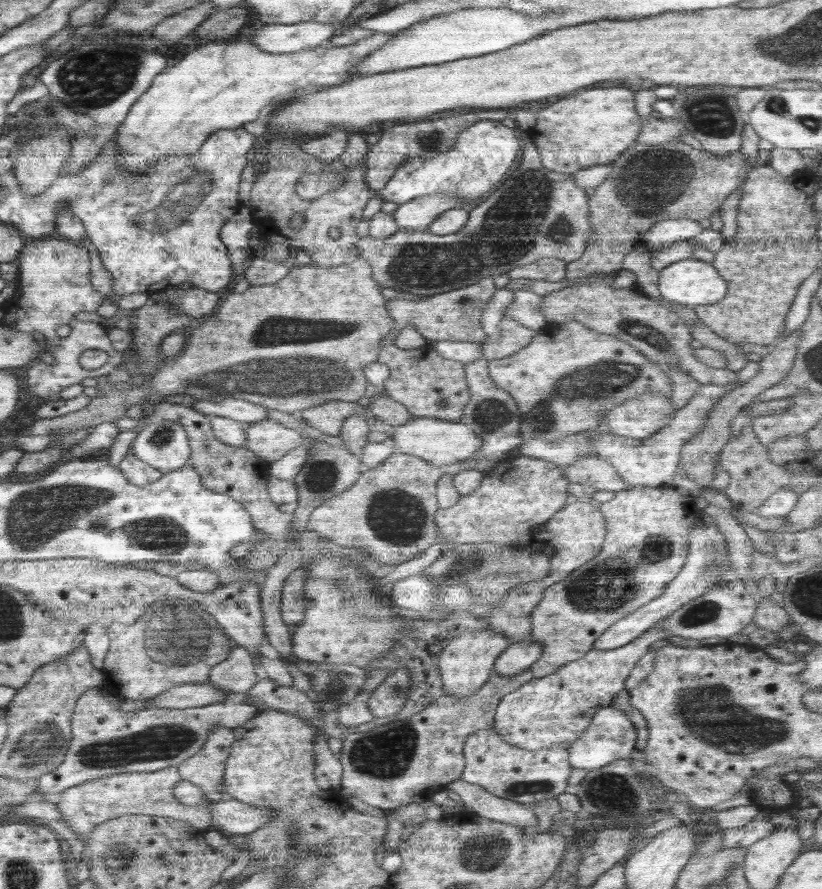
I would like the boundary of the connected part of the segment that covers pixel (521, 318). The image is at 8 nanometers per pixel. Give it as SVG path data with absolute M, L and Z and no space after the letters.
M520 289L515 291L513 301L504 311L504 317L518 321L522 326L541 332L548 322L539 311L539 304L543 296L530 290Z

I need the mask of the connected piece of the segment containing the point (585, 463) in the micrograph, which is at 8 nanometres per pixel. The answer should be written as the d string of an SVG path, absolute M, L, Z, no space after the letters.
M596 455L583 456L572 464L562 465L561 471L570 483L587 485L591 491L610 490L615 493L632 488L622 481L609 460Z

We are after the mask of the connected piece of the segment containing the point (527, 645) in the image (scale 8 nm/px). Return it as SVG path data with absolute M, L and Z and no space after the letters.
M531 638L509 645L495 660L492 672L500 677L512 677L528 669L540 658L543 646Z

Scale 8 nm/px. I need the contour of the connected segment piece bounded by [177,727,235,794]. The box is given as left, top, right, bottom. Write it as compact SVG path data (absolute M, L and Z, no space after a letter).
M212 728L206 744L196 752L196 756L177 766L180 780L199 786L203 792L225 792L223 774L225 761L234 743L233 730L230 728Z

